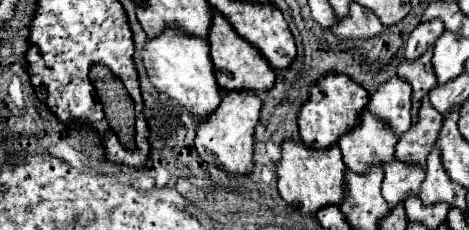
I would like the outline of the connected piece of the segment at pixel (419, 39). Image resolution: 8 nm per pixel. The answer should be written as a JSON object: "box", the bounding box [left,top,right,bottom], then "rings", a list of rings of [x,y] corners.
{"box":[405,19,443,61],"rings":[[[439,19],[429,21],[429,23],[421,23],[417,29],[413,29],[413,33],[409,35],[407,41],[407,49],[405,49],[405,59],[413,61],[417,57],[421,57],[429,47],[435,45],[435,41],[439,39],[439,35],[443,33],[443,23]]]}

